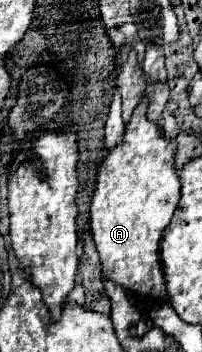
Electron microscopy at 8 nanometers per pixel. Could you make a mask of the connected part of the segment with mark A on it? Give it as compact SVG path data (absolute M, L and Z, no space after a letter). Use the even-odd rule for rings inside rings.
M143 99L135 107L131 121L125 127L123 143L117 145L103 159L103 163L99 167L97 187L95 187L95 195L91 201L89 225L91 225L91 235L95 241L95 247L101 257L105 279L113 281L115 285L123 287L125 291L133 293L135 297L149 299L149 301L165 301L167 291L165 291L165 279L163 279L163 271L161 271L159 243L161 243L165 227L169 225L169 221L173 219L173 213L177 209L177 203L181 197L181 193L179 193L181 185L179 185L179 177L177 177L177 171L173 165L175 145L171 141L167 141L165 135L161 133L161 129L145 117L145 109L147 109L147 99Z

